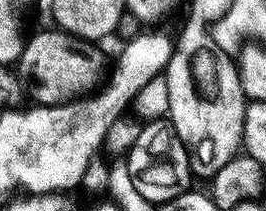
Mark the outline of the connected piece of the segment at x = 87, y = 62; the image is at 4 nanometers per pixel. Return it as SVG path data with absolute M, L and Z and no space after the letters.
M50 27L26 40L19 60L20 74L30 73L33 79L31 95L36 104L46 107L62 105L92 92L103 71L103 55L96 44L74 37L57 27Z

